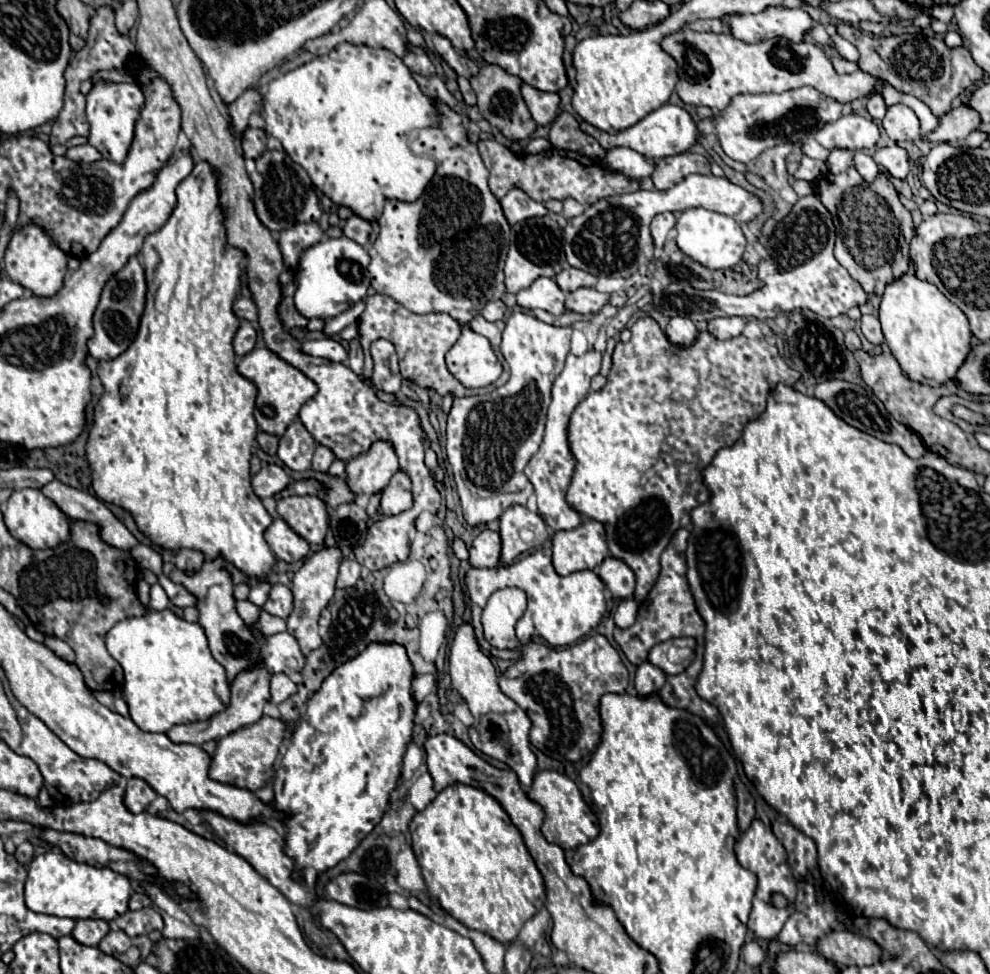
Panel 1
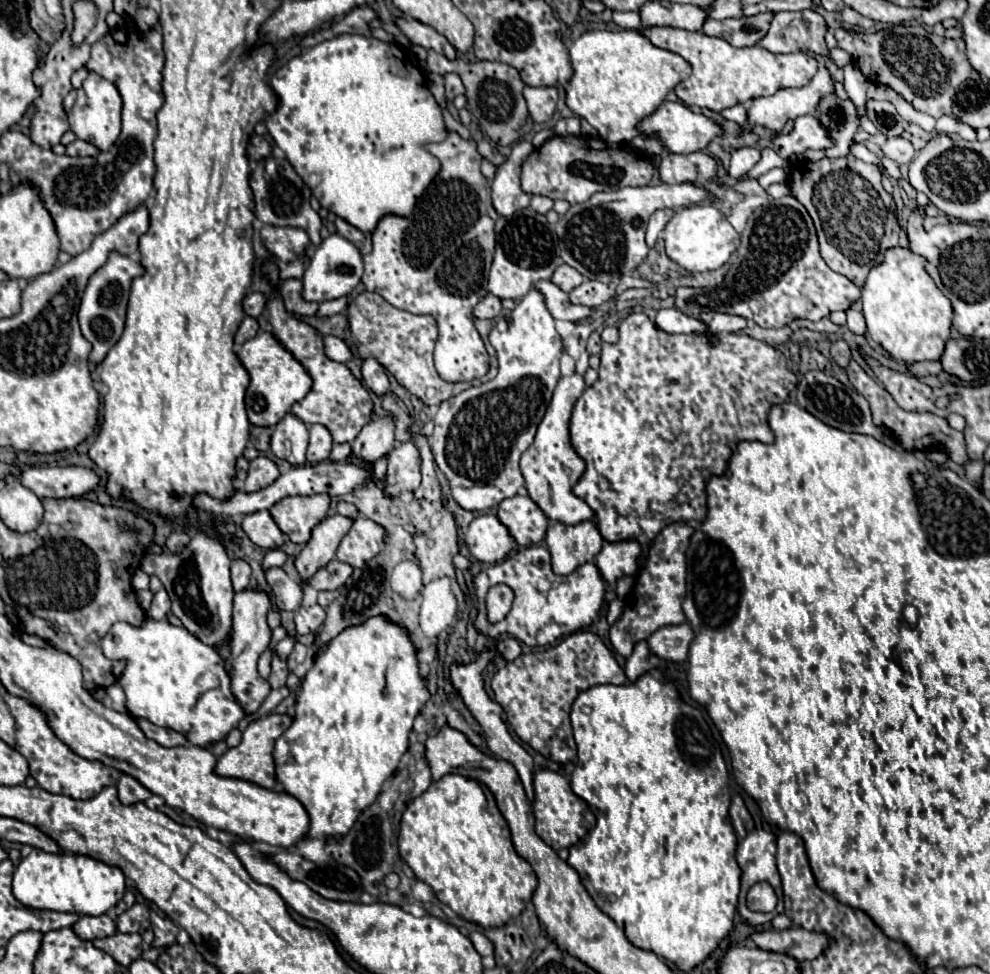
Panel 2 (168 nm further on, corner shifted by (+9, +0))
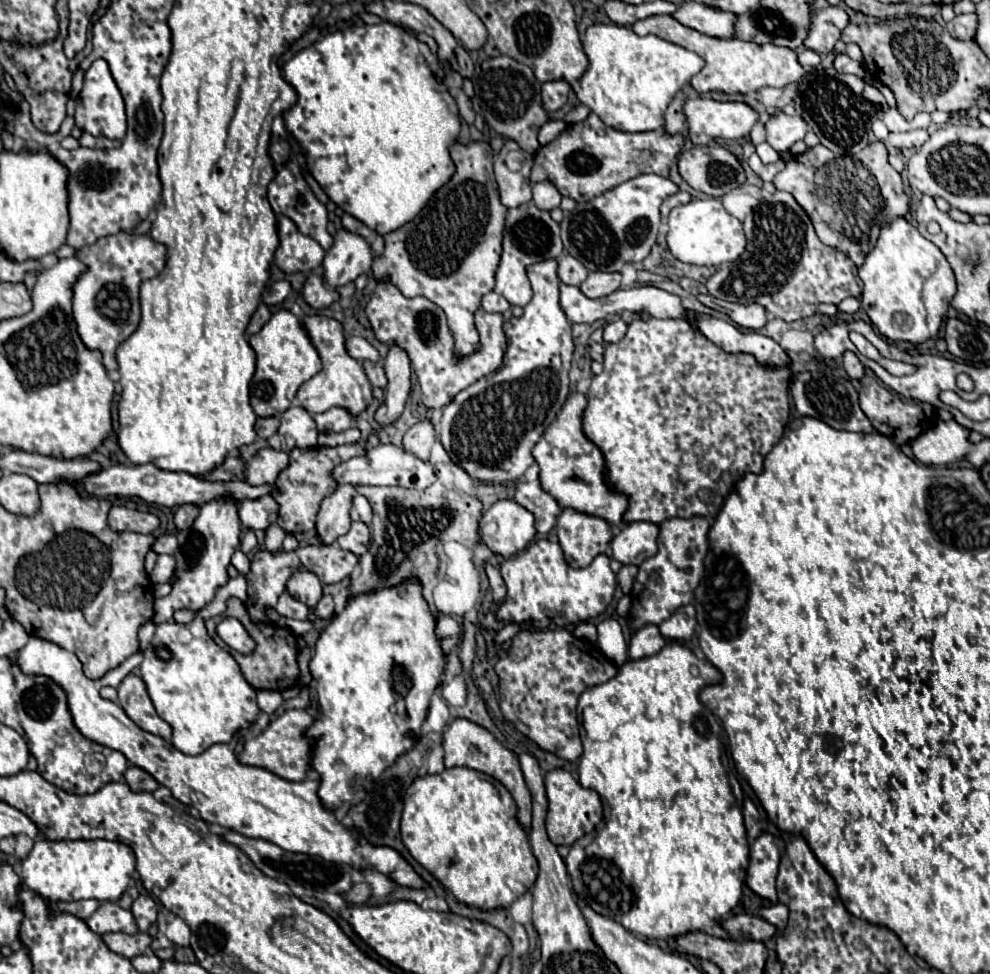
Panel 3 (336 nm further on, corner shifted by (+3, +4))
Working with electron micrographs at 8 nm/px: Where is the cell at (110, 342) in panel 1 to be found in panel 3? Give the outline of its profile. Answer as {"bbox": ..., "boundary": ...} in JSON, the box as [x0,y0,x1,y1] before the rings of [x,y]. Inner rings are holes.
{"bbox":[72,232,166,374],"boundary":[[[130,232],[100,238],[96,244],[76,252],[76,256],[88,264],[88,272],[84,272],[74,284],[72,306],[78,334],[88,348],[98,348],[102,352],[104,368],[110,374],[116,372],[116,348],[136,330],[140,322],[138,288],[142,280],[154,278],[164,270],[164,252],[166,248],[150,236],[134,236]]]}

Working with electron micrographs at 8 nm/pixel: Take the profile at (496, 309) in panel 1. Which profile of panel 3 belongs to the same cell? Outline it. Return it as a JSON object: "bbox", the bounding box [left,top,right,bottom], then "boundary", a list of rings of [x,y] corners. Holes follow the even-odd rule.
{"bbox":[482,292,510,314],"boundary":[[[488,292],[488,294],[484,294],[484,298],[482,298],[482,310],[502,314],[502,312],[510,310],[510,302],[508,302],[504,296],[496,294],[496,292]]]}

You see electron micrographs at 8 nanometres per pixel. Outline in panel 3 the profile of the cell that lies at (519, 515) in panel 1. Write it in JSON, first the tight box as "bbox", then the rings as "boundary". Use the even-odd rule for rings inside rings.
{"bbox":[514,480,560,534],"boundary":[[[538,480],[536,482],[520,482],[516,488],[514,500],[534,514],[536,532],[548,534],[552,530],[552,526],[556,524],[560,506],[550,494],[546,494],[542,490]]]}

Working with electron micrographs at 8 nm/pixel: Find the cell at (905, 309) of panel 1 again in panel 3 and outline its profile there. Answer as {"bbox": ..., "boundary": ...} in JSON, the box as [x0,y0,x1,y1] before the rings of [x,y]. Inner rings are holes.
{"bbox":[858,218,956,344],"boundary":[[[896,218],[880,230],[878,244],[858,268],[858,276],[864,282],[862,308],[884,338],[910,344],[924,344],[938,338],[956,294],[956,280],[944,254],[910,222]]]}

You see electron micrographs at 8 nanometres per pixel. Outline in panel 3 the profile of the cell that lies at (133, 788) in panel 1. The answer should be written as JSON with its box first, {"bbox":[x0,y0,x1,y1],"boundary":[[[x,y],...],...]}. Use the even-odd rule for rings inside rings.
{"bbox":[124,766,160,792],"boundary":[[[130,766],[124,772],[124,778],[126,778],[126,784],[130,786],[130,790],[134,790],[134,792],[154,792],[160,786],[146,770],[136,768],[136,766]]]}

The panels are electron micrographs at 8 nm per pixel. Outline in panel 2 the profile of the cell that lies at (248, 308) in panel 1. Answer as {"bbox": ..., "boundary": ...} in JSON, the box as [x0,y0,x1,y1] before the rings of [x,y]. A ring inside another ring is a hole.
{"bbox":[244,292,268,318],"boundary":[[[252,292],[252,294],[248,294],[248,296],[244,298],[244,310],[246,310],[248,316],[258,318],[258,316],[262,314],[262,310],[266,308],[266,302],[268,302],[268,298],[266,298],[264,294]]]}

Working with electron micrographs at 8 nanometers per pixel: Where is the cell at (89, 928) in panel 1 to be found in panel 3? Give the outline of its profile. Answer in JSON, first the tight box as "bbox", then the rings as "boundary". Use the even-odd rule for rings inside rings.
{"bbox":[86,902,138,934],"boundary":[[[102,902],[98,906],[98,910],[86,920],[86,924],[96,934],[106,934],[106,932],[136,934],[138,932],[138,926],[134,922],[132,912],[122,910],[116,902]]]}

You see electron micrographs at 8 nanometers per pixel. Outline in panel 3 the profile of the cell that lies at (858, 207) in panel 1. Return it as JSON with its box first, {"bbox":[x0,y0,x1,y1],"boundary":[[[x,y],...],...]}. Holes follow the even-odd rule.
{"bbox":[774,142,908,266],"boundary":[[[882,142],[870,144],[860,154],[854,154],[852,160],[838,160],[838,164],[832,164],[832,156],[824,146],[808,148],[804,154],[792,156],[786,162],[786,168],[774,178],[774,186],[790,192],[810,216],[818,238],[842,250],[856,266],[864,262],[866,254],[878,242],[880,228],[886,226],[886,220],[892,222],[908,212],[902,178],[888,164],[888,152]]]}

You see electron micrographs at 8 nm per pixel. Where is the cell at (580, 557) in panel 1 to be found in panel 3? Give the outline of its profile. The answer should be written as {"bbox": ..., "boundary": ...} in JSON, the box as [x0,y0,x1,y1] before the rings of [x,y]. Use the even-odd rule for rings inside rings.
{"bbox":[556,508,612,568],"boundary":[[[570,508],[560,512],[556,534],[564,550],[566,562],[572,568],[584,568],[598,554],[608,552],[612,540],[612,528],[606,520],[580,514]]]}

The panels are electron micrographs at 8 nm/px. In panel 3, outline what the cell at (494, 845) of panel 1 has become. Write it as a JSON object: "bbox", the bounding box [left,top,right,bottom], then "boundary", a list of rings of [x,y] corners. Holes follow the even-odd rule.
{"bbox":[402,768,538,910],"boundary":[[[448,768],[436,776],[416,778],[406,792],[402,812],[402,842],[408,852],[420,862],[454,898],[462,904],[476,906],[480,910],[510,908],[524,892],[528,892],[538,878],[538,862],[530,850],[526,830],[516,820],[516,804],[510,792],[494,778],[470,770]]]}

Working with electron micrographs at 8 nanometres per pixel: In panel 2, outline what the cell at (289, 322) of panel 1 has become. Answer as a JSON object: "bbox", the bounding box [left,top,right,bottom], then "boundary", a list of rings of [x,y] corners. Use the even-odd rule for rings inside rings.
{"bbox":[282,278,318,316],"boundary":[[[290,278],[282,284],[282,300],[290,314],[294,316],[314,316],[318,302],[308,302],[302,298],[302,280]]]}

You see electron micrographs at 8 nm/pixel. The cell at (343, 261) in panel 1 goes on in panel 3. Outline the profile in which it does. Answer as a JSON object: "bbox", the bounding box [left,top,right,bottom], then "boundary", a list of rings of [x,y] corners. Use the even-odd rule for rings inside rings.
{"bbox":[324,230,372,288],"boundary":[[[340,230],[334,236],[332,248],[324,256],[324,284],[328,288],[344,286],[368,272],[372,266],[372,250],[368,242],[348,230]]]}

